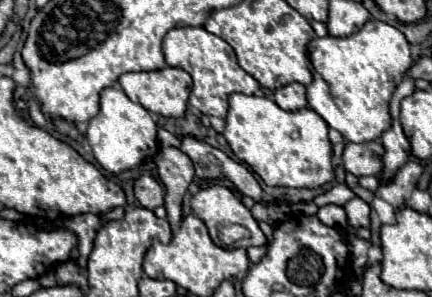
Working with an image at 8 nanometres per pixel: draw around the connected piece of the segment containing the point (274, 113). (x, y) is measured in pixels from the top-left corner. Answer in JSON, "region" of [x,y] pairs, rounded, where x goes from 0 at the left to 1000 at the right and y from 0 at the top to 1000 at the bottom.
{"region":[[[537,316],[514,458],[556,545],[569,545],[620,626],[736,633],[773,606],[769,485],[755,411],[718,364],[662,377],[616,323]]]}

